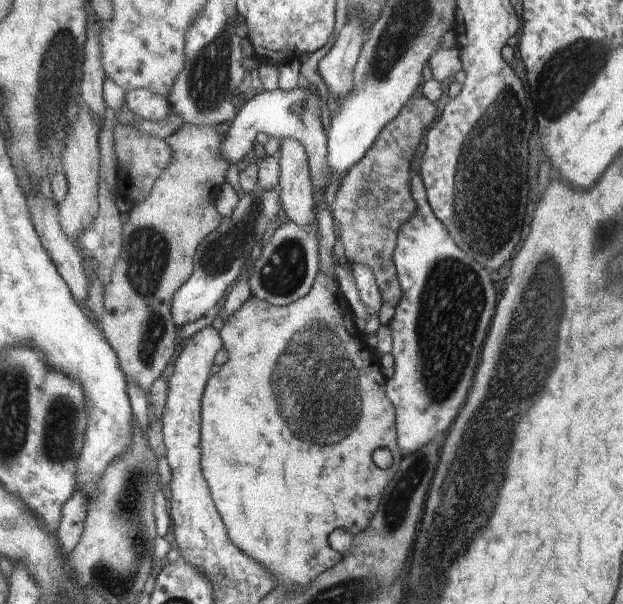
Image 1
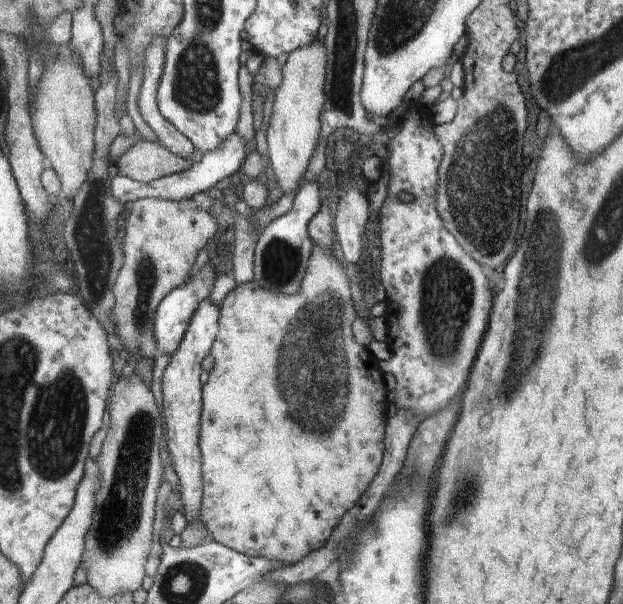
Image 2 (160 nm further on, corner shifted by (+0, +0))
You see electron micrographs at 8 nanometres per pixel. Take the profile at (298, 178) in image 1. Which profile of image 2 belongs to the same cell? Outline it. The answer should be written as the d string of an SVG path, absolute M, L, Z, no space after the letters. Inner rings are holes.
M318 39L307 47L292 51L283 65L282 80L271 104L265 147L265 153L270 155L271 167L283 193L289 193L298 186L301 176L309 166L309 160L321 145L321 112L326 100L327 62L327 48L324 41Z

